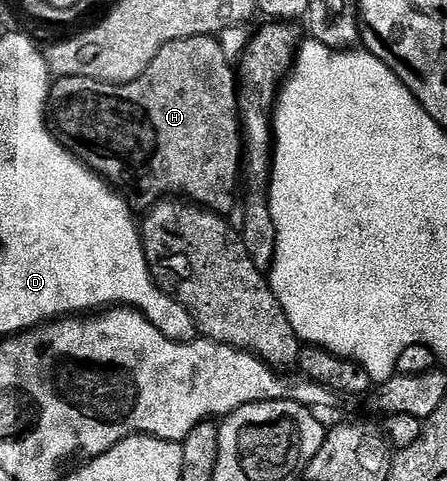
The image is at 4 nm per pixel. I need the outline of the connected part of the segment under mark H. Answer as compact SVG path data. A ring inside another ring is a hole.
M189 37L188 39L176 39L172 43L168 43L164 47L160 47L160 55L156 55L156 59L152 59L152 63L144 71L144 75L140 75L135 81L129 81L123 85L109 85L103 81L93 81L92 79L84 79L83 77L59 77L51 84L50 98L46 101L46 124L51 133L54 134L54 138L60 142L60 144L71 153L73 157L77 157L79 161L86 164L89 169L93 169L103 181L109 183L113 188L121 191L135 206L146 205L145 207L153 207L160 201L167 199L185 199L193 204L201 205L203 209L211 209L214 213L220 213L223 215L230 215L230 212L234 209L234 192L238 189L238 177L240 181L240 170L244 165L244 134L240 128L240 122L238 120L238 79L236 76L235 66L232 64L227 55L224 55L224 50L221 46L219 38L213 37Z

